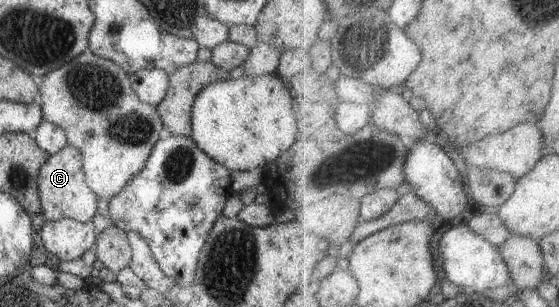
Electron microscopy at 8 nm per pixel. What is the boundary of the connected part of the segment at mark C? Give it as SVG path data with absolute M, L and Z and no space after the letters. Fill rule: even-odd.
M66 145L60 152L50 155L38 171L38 192L42 214L47 221L72 219L76 222L88 223L97 214L99 198L86 184L83 160L80 151L72 145Z

